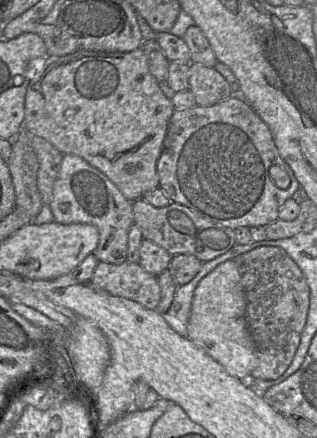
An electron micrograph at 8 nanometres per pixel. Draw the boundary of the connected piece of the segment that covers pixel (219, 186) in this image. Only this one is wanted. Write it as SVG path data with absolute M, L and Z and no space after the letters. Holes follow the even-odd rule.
M231 95L209 107L196 105L185 110L175 110L156 169L159 188L171 202L184 205L200 217L233 230L239 227L266 227L278 219L284 203L300 190L293 170L278 152L270 129L241 95ZM275 165L288 172L291 178L288 188L280 189L273 183L269 169Z

